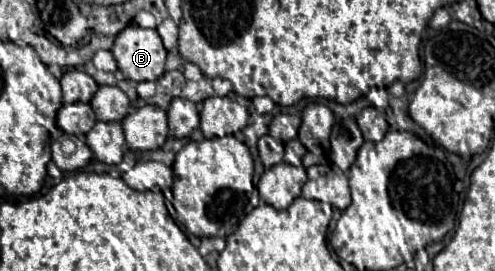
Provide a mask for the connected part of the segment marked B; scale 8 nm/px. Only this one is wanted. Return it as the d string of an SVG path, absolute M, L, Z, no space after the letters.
M129 24L123 28L111 48L117 68L133 82L157 80L165 72L165 46L157 30L145 30Z

